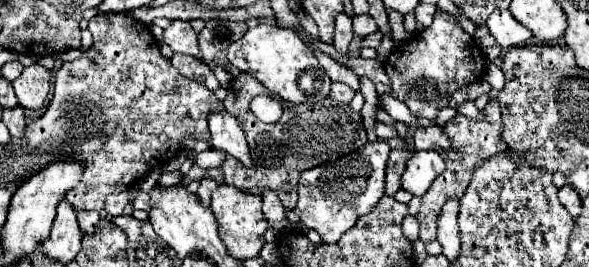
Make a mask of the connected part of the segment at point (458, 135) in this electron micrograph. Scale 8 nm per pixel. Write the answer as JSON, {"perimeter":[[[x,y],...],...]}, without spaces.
{"perimeter":[[[491,101],[483,113],[487,115],[489,121],[477,121],[477,119],[469,119],[469,117],[463,117],[463,115],[457,115],[455,119],[451,119],[443,131],[451,137],[453,141],[453,147],[443,151],[443,159],[447,163],[447,169],[433,181],[431,189],[423,195],[423,203],[421,203],[421,211],[417,213],[417,221],[421,225],[421,233],[419,233],[419,239],[423,243],[429,243],[435,239],[435,231],[437,231],[437,215],[441,211],[441,205],[449,199],[449,197],[461,197],[469,185],[469,179],[473,175],[473,171],[483,163],[483,159],[499,153],[499,151],[505,151],[505,143],[501,141],[501,115],[499,115],[499,103],[497,101]]]}

